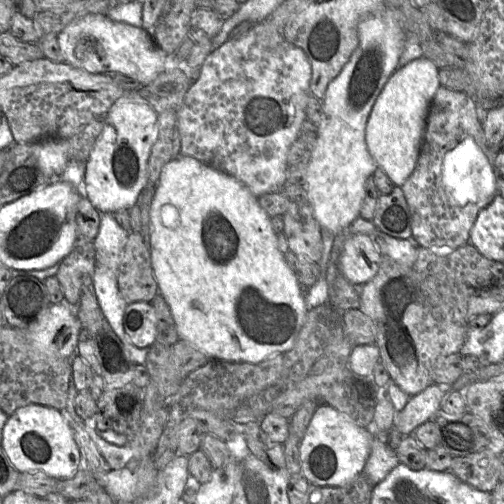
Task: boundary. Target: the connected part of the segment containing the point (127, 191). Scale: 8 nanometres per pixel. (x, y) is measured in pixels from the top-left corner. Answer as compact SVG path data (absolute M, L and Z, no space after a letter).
M137 91L125 92L109 109L103 130L86 161L81 193L81 196L86 196L99 212L114 213L119 209L129 209L137 203L147 181L148 160L158 133L158 116L159 114Z

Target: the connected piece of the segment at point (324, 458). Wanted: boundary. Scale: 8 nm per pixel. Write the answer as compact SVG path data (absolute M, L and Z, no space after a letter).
M320 403L299 444L303 477L311 486L348 485L363 473L374 439L367 427L357 425L347 415L325 403Z

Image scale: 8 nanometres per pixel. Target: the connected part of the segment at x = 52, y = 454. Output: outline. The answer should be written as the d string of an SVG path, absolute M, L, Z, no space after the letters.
M39 404L18 408L3 427L1 446L19 472L43 472L55 479L69 479L78 472L80 450L73 430L55 408Z

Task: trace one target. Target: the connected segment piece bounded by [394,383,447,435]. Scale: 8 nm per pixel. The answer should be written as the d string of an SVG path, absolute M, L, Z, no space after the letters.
M432 383L419 394L410 397L395 417L396 428L404 435L412 434L439 412L446 392L441 385Z

